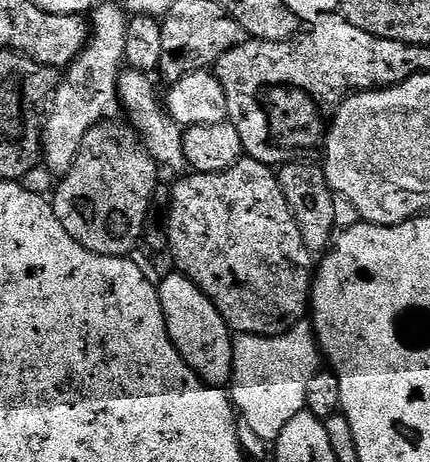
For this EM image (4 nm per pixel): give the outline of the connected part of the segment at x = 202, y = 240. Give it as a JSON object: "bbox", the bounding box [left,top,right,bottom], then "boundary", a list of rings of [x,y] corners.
{"bbox":[167,155,315,335],"boundary":[[[248,155],[242,156],[241,160],[236,161],[233,165],[228,165],[226,169],[216,169],[213,172],[210,173],[203,173],[200,171],[193,171],[190,172],[190,177],[181,177],[178,179],[177,182],[173,185],[173,194],[169,197],[169,221],[167,217],[167,236],[169,238],[169,248],[168,252],[170,254],[173,253],[173,257],[175,260],[177,260],[176,268],[180,270],[180,272],[184,273],[186,276],[190,277],[191,280],[193,280],[194,283],[199,286],[202,290],[205,292],[211,292],[214,297],[214,301],[218,305],[218,309],[220,310],[221,314],[224,315],[224,319],[229,324],[230,330],[236,331],[238,334],[244,335],[247,333],[259,333],[262,335],[268,334],[270,331],[276,330],[278,327],[284,326],[286,322],[285,320],[288,319],[288,317],[296,318],[298,315],[296,313],[301,313],[304,311],[306,312],[307,306],[310,304],[311,301],[311,278],[314,276],[315,273],[315,257],[314,254],[309,250],[309,248],[303,243],[303,235],[299,231],[299,223],[295,223],[295,215],[291,211],[291,207],[287,203],[287,199],[283,195],[283,191],[281,190],[281,182],[279,180],[278,174],[276,172],[273,173],[271,170],[269,170],[270,166],[266,164],[266,162],[263,161],[257,161],[254,157],[250,157]]]}

